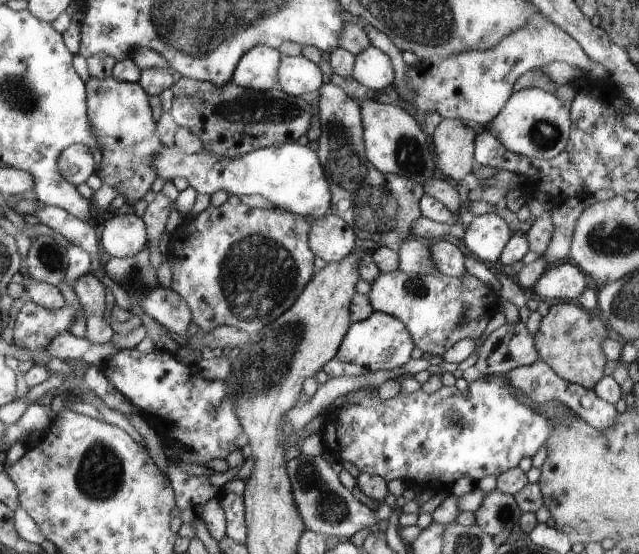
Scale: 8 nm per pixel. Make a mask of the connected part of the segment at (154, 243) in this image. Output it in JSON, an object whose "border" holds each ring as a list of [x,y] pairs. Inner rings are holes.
{"border":[[[158,193],[156,199],[150,203],[143,215],[143,221],[146,225],[147,240],[149,244],[147,251],[149,251],[149,262],[156,271],[162,264],[162,253],[160,252],[161,235],[167,232],[165,230],[165,223],[169,219],[169,204],[171,199],[162,193]]]}

